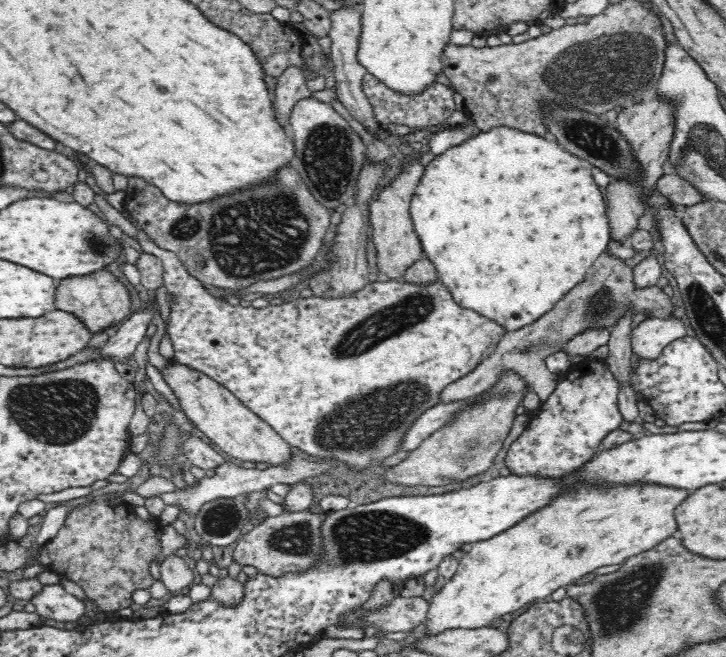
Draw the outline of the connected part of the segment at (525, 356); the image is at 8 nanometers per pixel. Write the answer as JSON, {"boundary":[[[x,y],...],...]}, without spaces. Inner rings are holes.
{"boundary":[[[608,248],[604,249],[604,252],[596,259],[596,262],[592,264],[586,277],[587,278],[580,285],[577,285],[568,294],[564,295],[562,300],[559,300],[554,305],[554,308],[548,310],[548,312],[540,316],[538,320],[521,326],[516,330],[507,331],[500,339],[500,342],[498,342],[496,348],[485,357],[485,359],[476,367],[476,370],[463,376],[460,380],[445,386],[445,389],[437,398],[438,402],[440,404],[450,404],[450,402],[470,400],[474,398],[478,393],[484,392],[489,386],[492,386],[495,383],[495,380],[502,369],[514,369],[518,371],[518,373],[528,381],[530,389],[537,392],[541,402],[546,402],[546,400],[550,398],[552,392],[554,392],[560,376],[550,372],[546,368],[545,358],[553,352],[563,350],[567,340],[572,338],[572,335],[575,335],[577,332],[582,332],[582,330],[587,329],[588,327],[598,327],[598,325],[604,325],[604,327],[611,328],[616,322],[616,319],[628,307],[634,307],[636,313],[640,310],[651,310],[650,315],[658,315],[658,317],[669,317],[672,315],[671,298],[656,286],[643,290],[635,288],[633,269],[626,264],[624,259],[613,254]]]}

